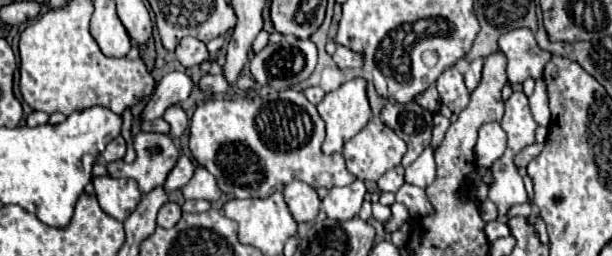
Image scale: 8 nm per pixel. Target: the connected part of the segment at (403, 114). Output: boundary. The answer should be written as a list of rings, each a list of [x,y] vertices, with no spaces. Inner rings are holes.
[[[387,101],[385,107],[381,109],[381,119],[407,143],[407,153],[401,163],[403,167],[411,165],[431,143],[433,115],[417,103]]]

